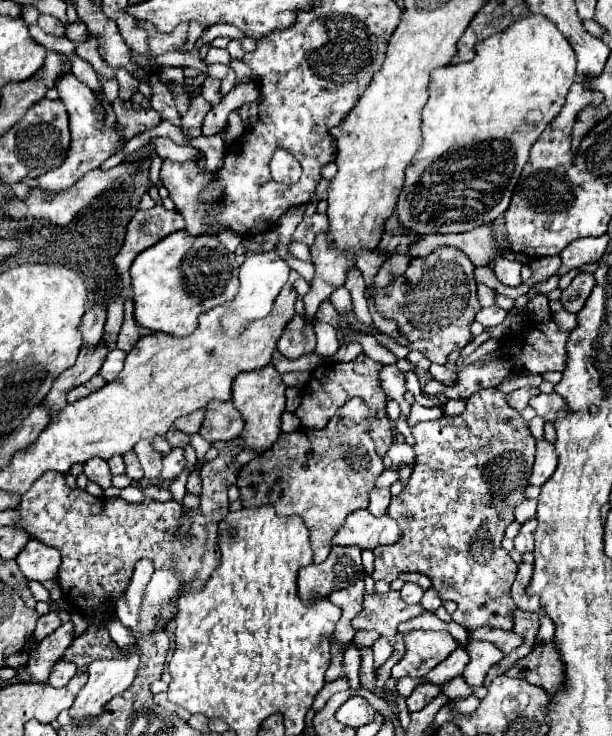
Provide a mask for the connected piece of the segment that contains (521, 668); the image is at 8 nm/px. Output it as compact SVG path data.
M556 640L552 642L536 642L532 646L532 652L515 662L516 668L508 668L504 674L522 678L530 684L540 686L550 698L554 698L558 692L564 690L566 684L566 666L560 658L560 648Z

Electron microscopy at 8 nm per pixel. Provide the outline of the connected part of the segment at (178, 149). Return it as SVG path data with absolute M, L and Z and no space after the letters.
M154 138L152 144L156 146L156 152L160 158L170 158L170 160L198 160L202 154L196 148L190 146L178 146L168 138Z

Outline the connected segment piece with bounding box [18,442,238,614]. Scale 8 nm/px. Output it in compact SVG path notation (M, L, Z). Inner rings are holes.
M216 442L214 444L218 448L218 456L212 462L206 462L200 470L202 476L202 496L200 496L200 508L189 509L176 501L172 502L156 502L156 500L146 500L142 504L128 504L122 498L94 498L92 494L88 494L82 488L70 488L64 480L64 474L56 474L56 472L48 472L42 474L32 488L22 496L22 502L18 506L20 510L20 526L32 536L38 538L42 542L48 542L50 546L58 548L62 552L62 564L58 570L58 584L64 592L64 596L70 602L70 606L80 612L80 614L106 614L110 612L110 608L106 608L106 604L110 602L110 598L118 598L124 594L130 576L132 576L132 568L134 562L140 558L150 558L154 562L156 568L166 566L168 562L174 562L178 568L178 576L182 580L182 588L192 586L192 588L200 588L208 576L212 574L212 570L218 566L218 522L228 514L228 494L226 494L226 486L236 482L238 470L232 466L232 456L228 454L228 448L224 442ZM182 532L192 532L194 534L194 542L190 544L180 544L178 536Z

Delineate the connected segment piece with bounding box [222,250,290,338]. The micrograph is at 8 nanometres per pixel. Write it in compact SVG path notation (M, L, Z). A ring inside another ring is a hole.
M274 250L246 256L244 264L240 266L240 292L234 298L234 310L222 318L222 326L224 326L226 334L230 334L234 338L240 334L240 330L244 330L248 326L248 322L268 316L268 312L272 310L272 304L276 300L276 294L282 290L284 282L288 280L288 274L290 274L288 262Z

